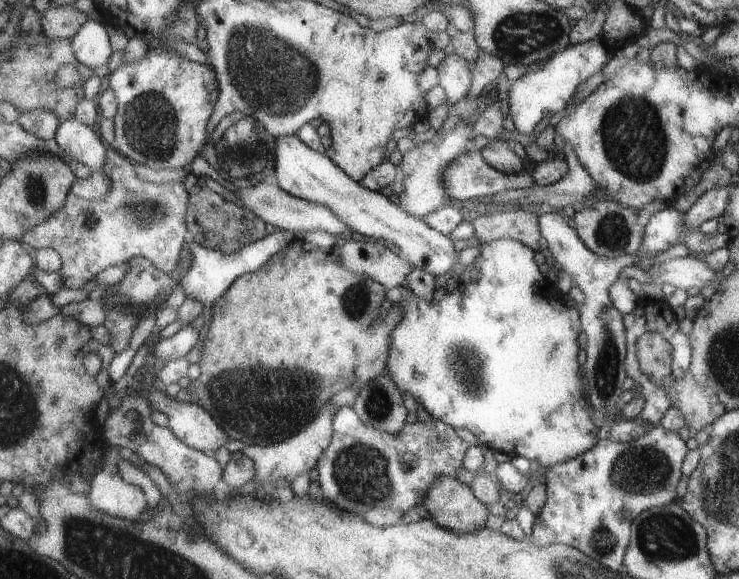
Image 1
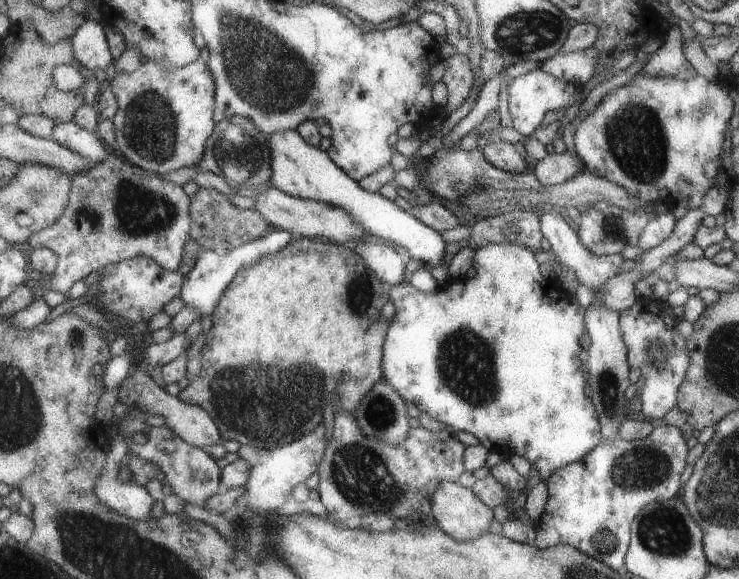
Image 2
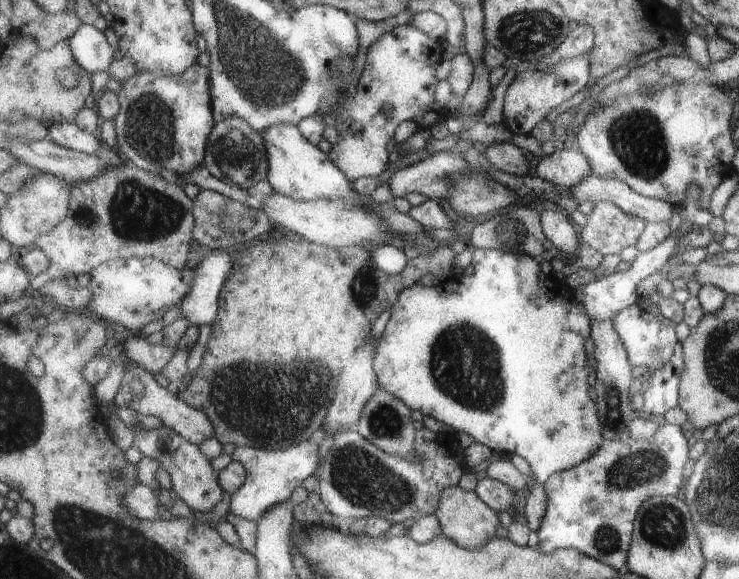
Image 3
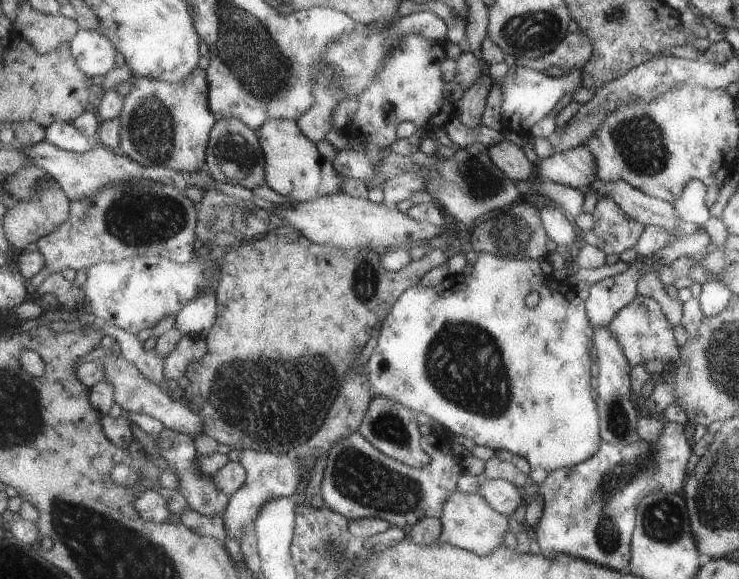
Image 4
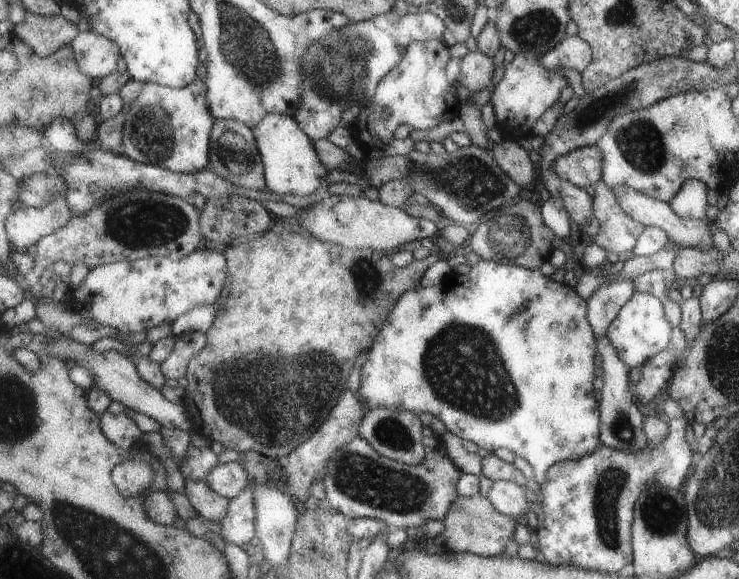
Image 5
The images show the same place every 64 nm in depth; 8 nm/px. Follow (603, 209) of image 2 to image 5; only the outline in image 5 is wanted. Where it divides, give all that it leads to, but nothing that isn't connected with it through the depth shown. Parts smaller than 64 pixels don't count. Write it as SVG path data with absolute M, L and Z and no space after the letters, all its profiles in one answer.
M599 182L593 188L595 194L591 214L599 222L599 230L595 238L591 238L591 244L605 248L607 254L621 254L631 250L645 226L621 210L615 192L609 186Z

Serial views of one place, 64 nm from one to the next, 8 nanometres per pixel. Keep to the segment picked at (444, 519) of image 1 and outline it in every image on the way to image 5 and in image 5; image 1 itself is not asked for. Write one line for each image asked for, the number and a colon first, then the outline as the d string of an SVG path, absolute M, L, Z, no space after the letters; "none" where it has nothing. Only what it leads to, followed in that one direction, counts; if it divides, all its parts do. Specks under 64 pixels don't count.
2: M445 480L437 492L433 492L433 518L437 522L437 528L443 532L457 536L459 540L473 540L479 536L485 536L491 530L491 524L495 522L493 508L485 504L473 488L465 488L459 482Z
3: M461 486L445 490L437 516L443 526L443 536L455 540L459 546L469 550L481 550L483 546L487 546L493 538L497 538L497 526L501 526L499 512L491 508L485 500L481 500L477 492L467 492Z
4: M453 492L449 500L445 502L445 512L441 516L443 522L443 534L437 540L437 546L441 544L453 544L461 550L475 552L477 556L489 556L497 552L503 546L505 534L509 530L509 516L495 510L489 500L485 500L481 494L463 494Z
5: M479 494L475 498L459 496L457 502L453 504L449 516L443 522L447 528L439 538L433 540L435 544L447 546L449 550L459 552L459 554L477 554L483 558L495 558L495 556L501 556L505 552L505 546L507 546L507 542L513 540L515 528L521 520L499 512L489 498Z

